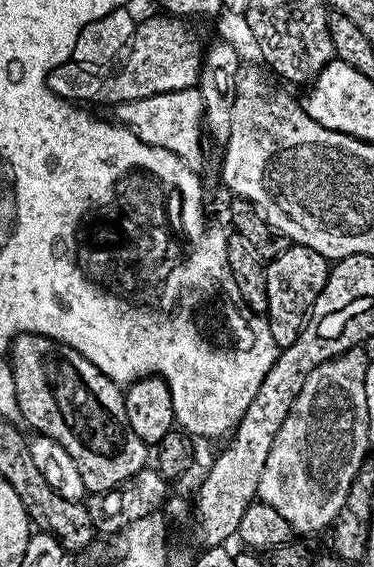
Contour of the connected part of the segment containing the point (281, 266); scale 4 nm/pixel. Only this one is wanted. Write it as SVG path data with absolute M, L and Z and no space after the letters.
M291 244L277 258L268 259L265 267L265 287L269 301L267 317L275 344L280 348L295 344L301 335L301 329L306 324L323 284L329 279L330 269L330 263L322 254L296 244Z

